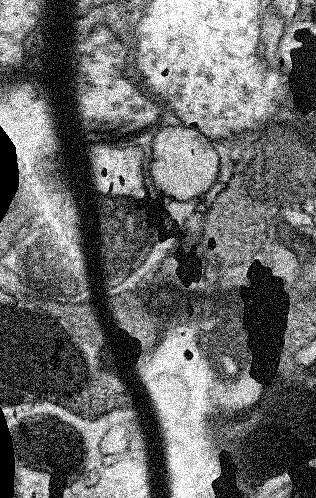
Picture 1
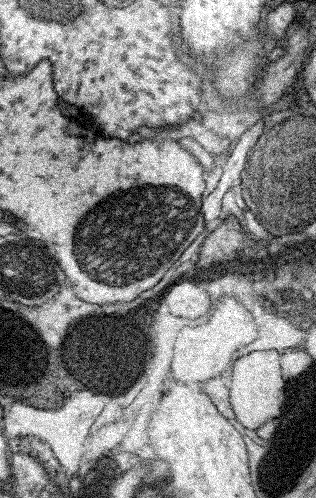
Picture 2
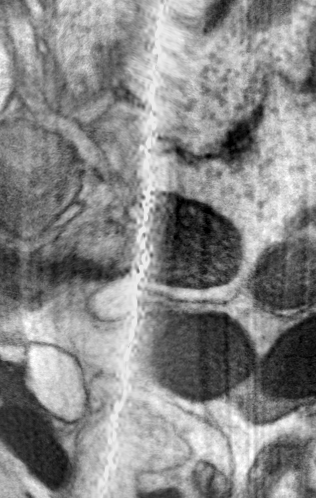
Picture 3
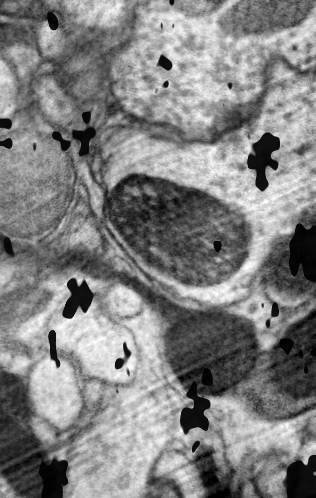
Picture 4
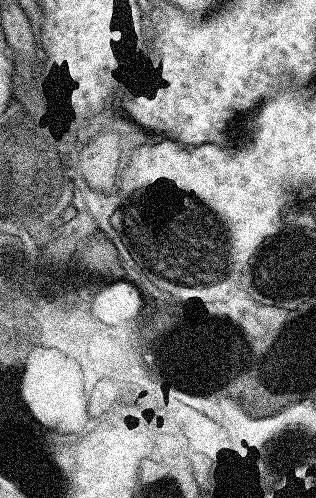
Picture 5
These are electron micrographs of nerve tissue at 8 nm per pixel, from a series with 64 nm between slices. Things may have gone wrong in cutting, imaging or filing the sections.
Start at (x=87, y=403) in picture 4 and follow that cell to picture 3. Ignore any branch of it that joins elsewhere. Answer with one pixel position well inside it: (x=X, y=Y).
(x=101, y=391)

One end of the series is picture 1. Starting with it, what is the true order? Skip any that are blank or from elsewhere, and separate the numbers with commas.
1, 5, 3, 2, 4

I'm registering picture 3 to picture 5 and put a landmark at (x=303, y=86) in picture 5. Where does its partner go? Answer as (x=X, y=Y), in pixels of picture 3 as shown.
(x=298, y=93)

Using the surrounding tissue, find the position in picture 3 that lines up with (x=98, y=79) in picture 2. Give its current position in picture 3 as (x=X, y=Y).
(x=217, y=97)

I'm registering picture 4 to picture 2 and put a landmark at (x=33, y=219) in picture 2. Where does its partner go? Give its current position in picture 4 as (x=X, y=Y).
(x=284, y=217)

